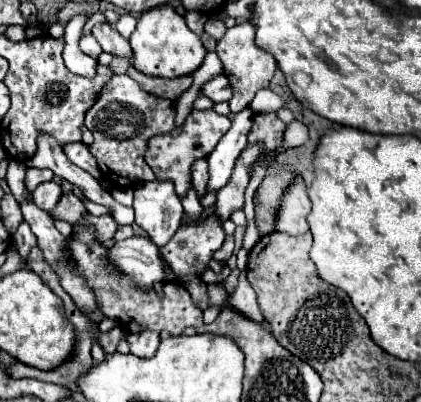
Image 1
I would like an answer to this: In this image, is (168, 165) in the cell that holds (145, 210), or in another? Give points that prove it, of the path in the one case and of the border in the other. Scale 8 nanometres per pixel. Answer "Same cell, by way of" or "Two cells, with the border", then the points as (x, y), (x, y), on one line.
Two cells, with the border (155, 180), (163, 182), (171, 181), (174, 184), (176, 195), (178, 195), (178, 197), (181, 198)

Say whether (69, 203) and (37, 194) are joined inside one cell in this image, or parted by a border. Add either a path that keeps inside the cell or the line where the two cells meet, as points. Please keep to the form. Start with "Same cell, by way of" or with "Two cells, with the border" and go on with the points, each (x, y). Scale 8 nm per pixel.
Two cells, with the border (49, 212), (51, 210), (54, 210), (54, 207), (57, 207), (58, 201), (60, 201), (60, 197), (63, 194)

